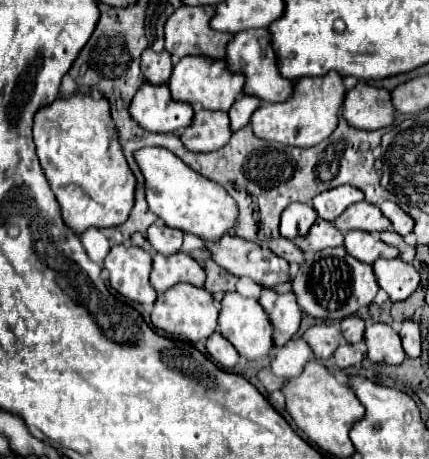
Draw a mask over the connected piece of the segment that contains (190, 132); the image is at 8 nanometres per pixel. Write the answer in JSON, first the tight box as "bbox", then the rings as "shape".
{"bbox":[180,109,230,153],"shape":[[[194,109],[192,123],[180,133],[182,145],[192,153],[212,153],[224,147],[230,139],[228,113]]]}

